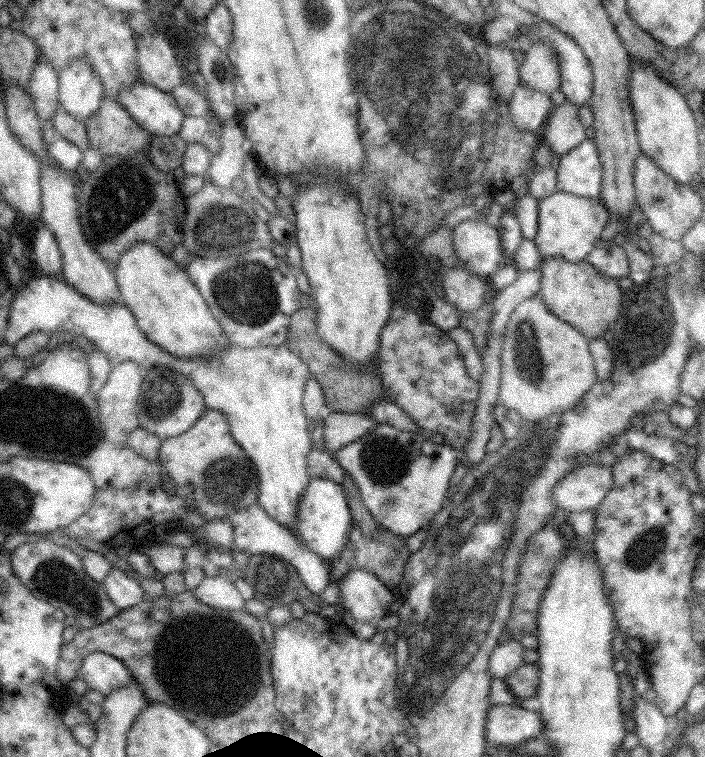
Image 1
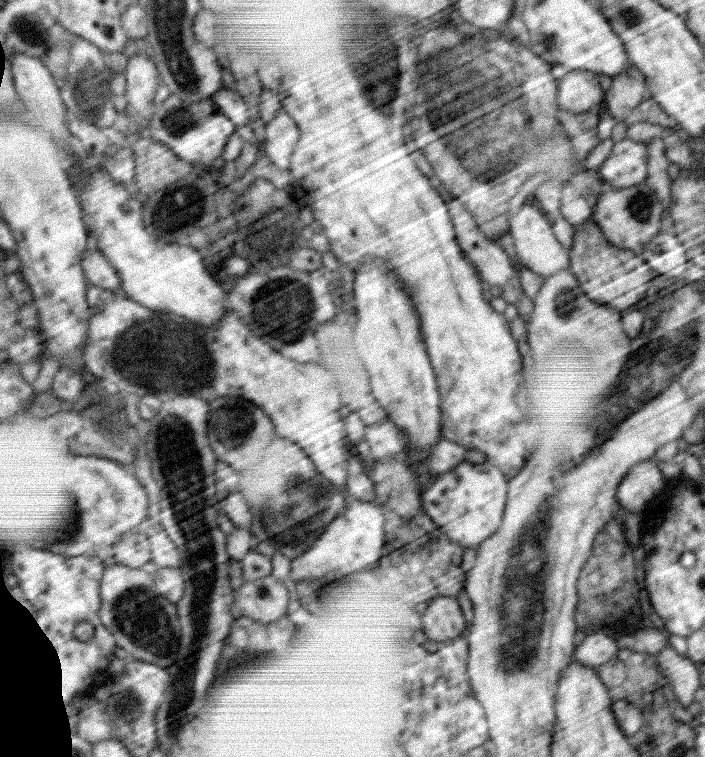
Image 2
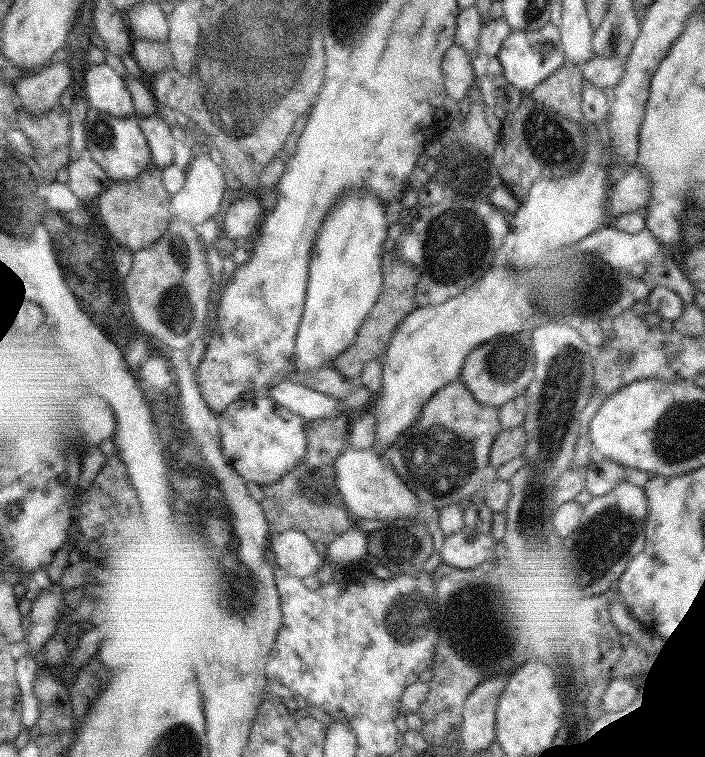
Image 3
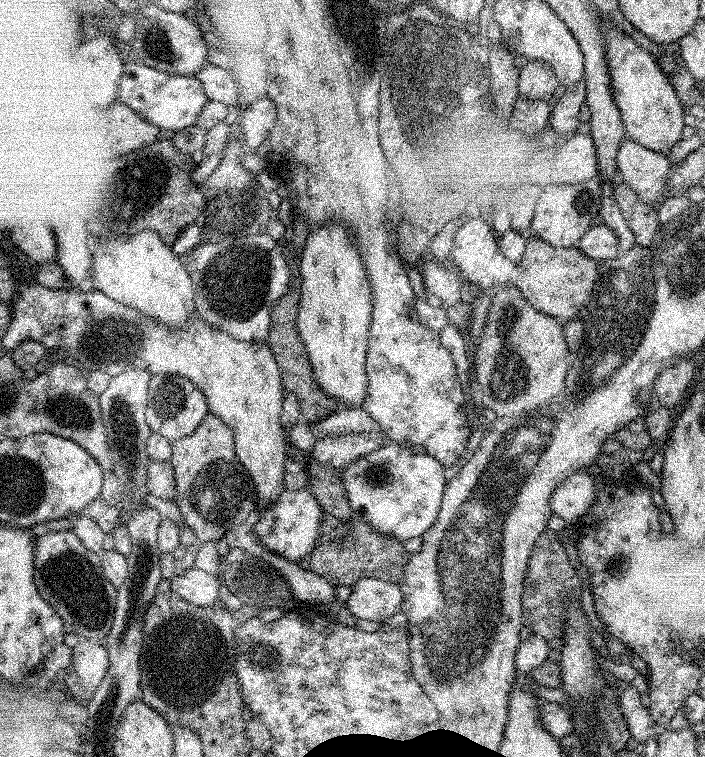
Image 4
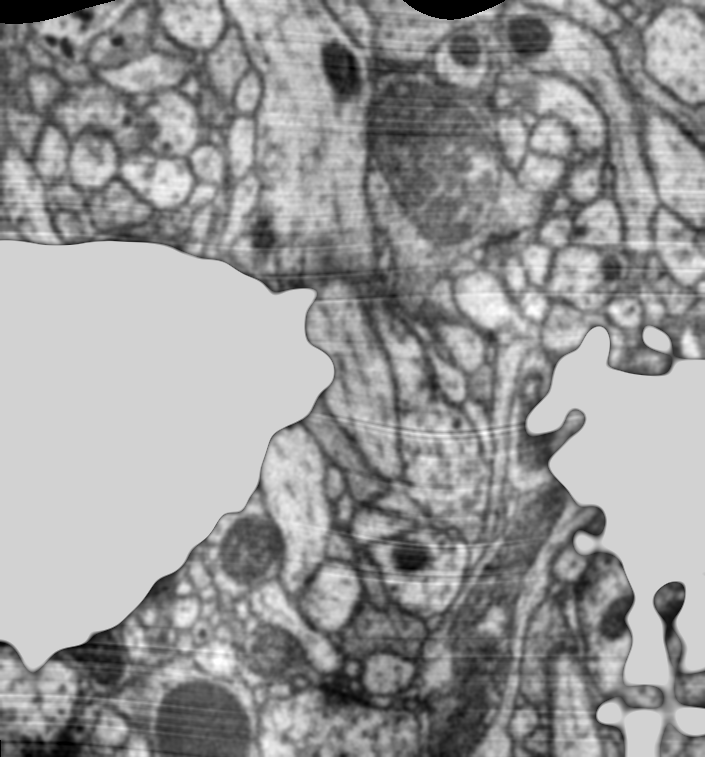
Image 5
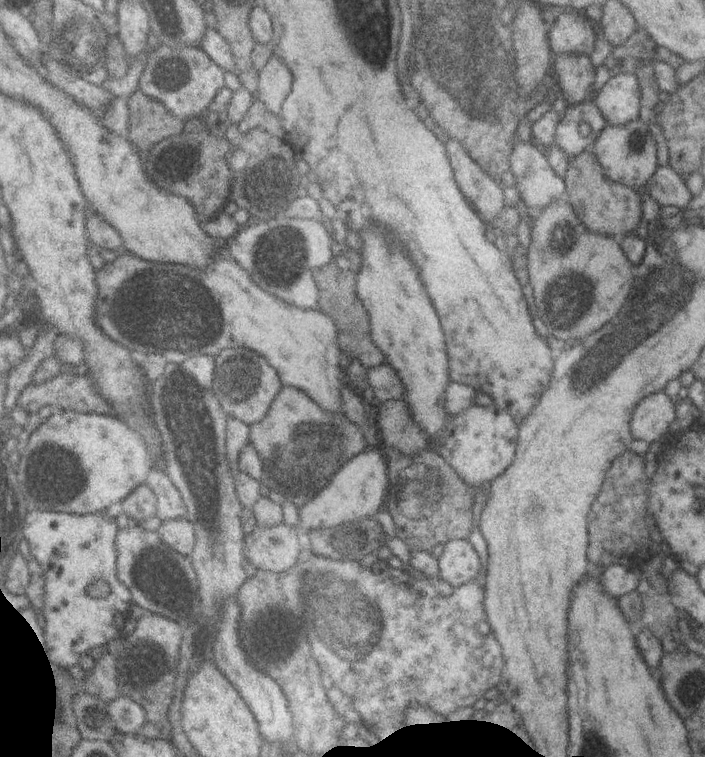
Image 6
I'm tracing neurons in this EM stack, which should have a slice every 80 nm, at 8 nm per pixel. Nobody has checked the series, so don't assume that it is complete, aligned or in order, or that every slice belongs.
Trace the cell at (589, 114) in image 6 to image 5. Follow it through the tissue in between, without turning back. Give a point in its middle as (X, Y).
(535, 256)

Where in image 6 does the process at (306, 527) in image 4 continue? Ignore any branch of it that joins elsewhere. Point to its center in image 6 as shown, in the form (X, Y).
(357, 491)

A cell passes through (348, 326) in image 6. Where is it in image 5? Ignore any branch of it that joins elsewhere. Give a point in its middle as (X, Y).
(361, 482)

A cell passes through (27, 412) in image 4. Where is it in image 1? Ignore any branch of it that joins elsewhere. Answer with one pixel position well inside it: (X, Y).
(45, 414)

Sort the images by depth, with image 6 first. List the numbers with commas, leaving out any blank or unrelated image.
6, 2, 3, 4, 5, 1

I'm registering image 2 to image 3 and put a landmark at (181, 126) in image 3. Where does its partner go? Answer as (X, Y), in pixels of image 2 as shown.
(550, 183)

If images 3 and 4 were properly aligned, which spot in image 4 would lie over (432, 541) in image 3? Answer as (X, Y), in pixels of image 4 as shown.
(225, 576)

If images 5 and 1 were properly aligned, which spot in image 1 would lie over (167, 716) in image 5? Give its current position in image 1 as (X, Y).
(166, 650)

